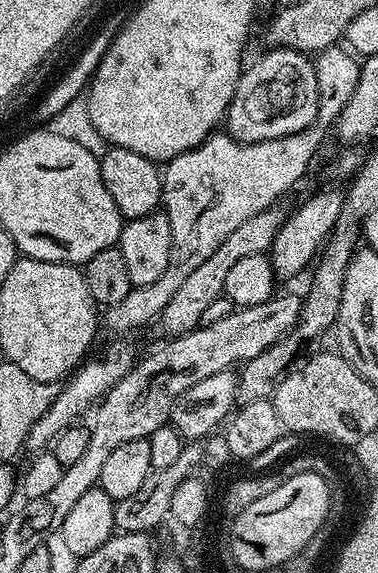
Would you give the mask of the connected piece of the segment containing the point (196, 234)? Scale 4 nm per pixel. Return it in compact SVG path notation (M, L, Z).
M337 45L327 47L325 51L319 52L315 56L314 62L317 68L336 67L336 79L325 78L320 85L320 104L316 114L315 125L299 131L293 135L287 135L281 139L267 139L261 143L240 143L236 138L227 133L213 133L207 139L203 139L194 149L182 153L178 157L168 160L162 167L162 178L164 181L164 193L162 196L162 210L170 221L170 237L172 238L172 252L170 261L166 265L166 273L154 281L154 285L145 287L133 287L130 294L122 297L113 307L107 308L108 327L112 331L136 331L139 327L144 327L148 322L159 320L160 314L166 309L170 297L178 293L182 281L202 265L238 229L238 225L246 225L250 217L255 217L262 213L262 209L273 206L277 202L279 195L284 195L304 174L308 171L308 166L312 163L312 158L316 155L316 150L320 147L320 142L324 139L324 131L320 127L331 128L335 124L336 118L346 109L346 103L354 93L358 85L360 76L360 63L344 59L343 46Z

